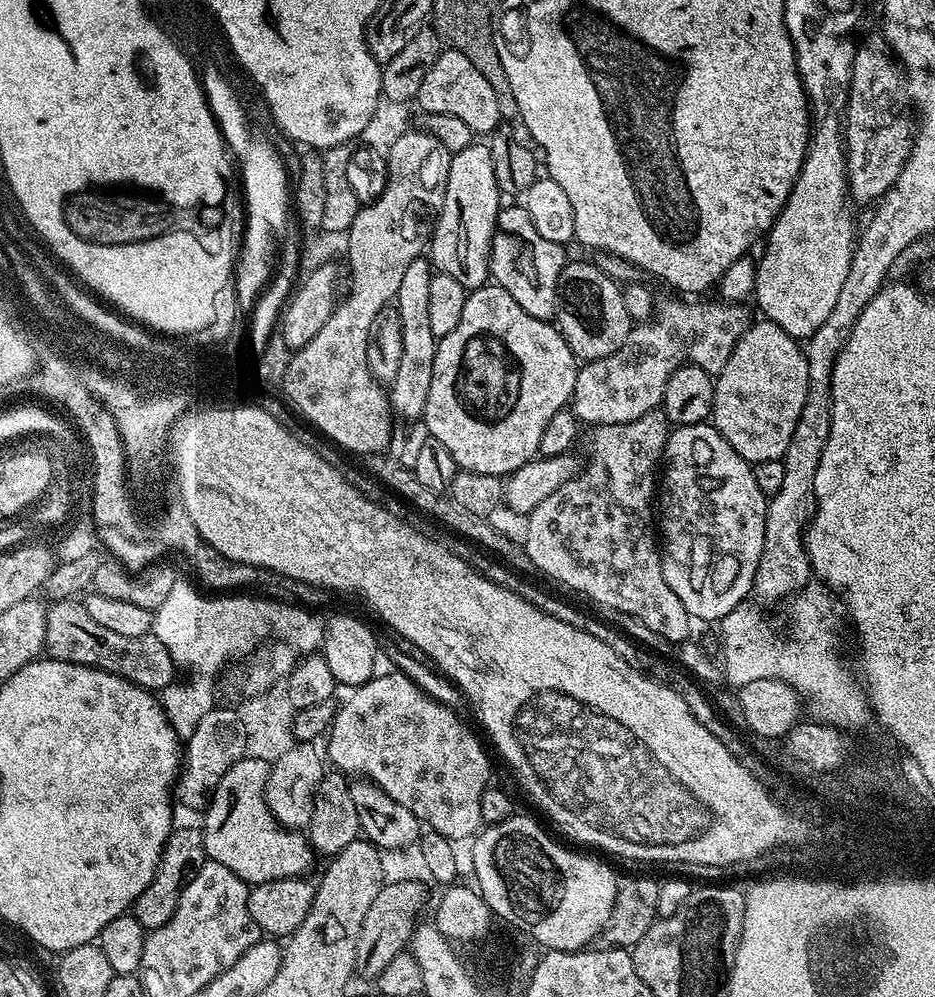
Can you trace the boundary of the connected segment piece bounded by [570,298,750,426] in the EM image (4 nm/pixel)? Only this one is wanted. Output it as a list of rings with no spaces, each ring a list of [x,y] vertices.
[[[720,298],[676,299],[680,300],[664,300],[657,308],[655,305],[654,311],[647,319],[633,326],[626,342],[622,342],[622,346],[618,346],[614,354],[606,354],[606,358],[590,360],[579,365],[570,407],[581,425],[625,424],[642,418],[642,414],[659,409],[670,374],[674,374],[674,370],[684,364],[693,364],[713,374],[719,374],[726,366],[734,346],[740,341],[750,323],[748,312],[743,308],[745,305],[740,302],[725,302]]]

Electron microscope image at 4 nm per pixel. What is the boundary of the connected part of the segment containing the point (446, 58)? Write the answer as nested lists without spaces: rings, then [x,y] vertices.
[[[451,46],[441,51],[434,66],[430,66],[426,78],[422,78],[422,86],[418,90],[415,103],[420,104],[421,113],[424,114],[454,114],[454,118],[462,118],[462,122],[466,122],[466,126],[470,126],[474,134],[491,134],[502,120],[494,86],[490,86],[490,82],[486,82],[486,78],[478,74],[466,54]]]

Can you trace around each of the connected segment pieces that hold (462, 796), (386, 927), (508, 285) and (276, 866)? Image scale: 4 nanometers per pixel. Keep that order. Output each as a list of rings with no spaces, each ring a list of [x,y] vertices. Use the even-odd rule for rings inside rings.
[[[391,671],[388,674],[379,673],[353,689],[346,704],[337,709],[326,736],[328,744],[324,748],[327,759],[345,775],[362,775],[374,781],[388,797],[410,810],[431,831],[452,842],[472,838],[481,829],[482,794],[492,780],[488,756],[477,736],[453,713],[449,705],[427,696],[403,672]]]
[[[419,879],[398,880],[385,883],[380,889],[378,898],[370,906],[366,918],[362,922],[362,934],[358,938],[356,951],[356,968],[364,976],[375,978],[382,974],[387,963],[409,947],[412,931],[421,919],[420,911],[424,908],[424,899],[428,892],[423,888]]]
[[[524,206],[501,207],[496,219],[496,232],[492,236],[492,253],[488,259],[490,276],[502,285],[506,294],[534,318],[551,321],[558,311],[558,278],[566,263],[565,245],[547,241],[538,234],[534,222]]]
[[[250,756],[234,762],[222,776],[222,782],[218,782],[204,812],[202,831],[208,860],[226,866],[226,870],[234,870],[249,886],[291,876],[303,877],[314,857],[307,835],[279,824],[268,809],[264,795],[269,767],[268,762]]]

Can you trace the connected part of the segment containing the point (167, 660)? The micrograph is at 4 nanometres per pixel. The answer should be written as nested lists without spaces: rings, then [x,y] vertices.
[[[76,598],[58,600],[47,607],[43,651],[53,660],[97,668],[149,690],[171,689],[174,684],[172,679],[178,675],[176,663],[170,658],[170,650],[166,650],[155,634],[127,636],[106,630],[106,626],[90,618],[84,603]]]

